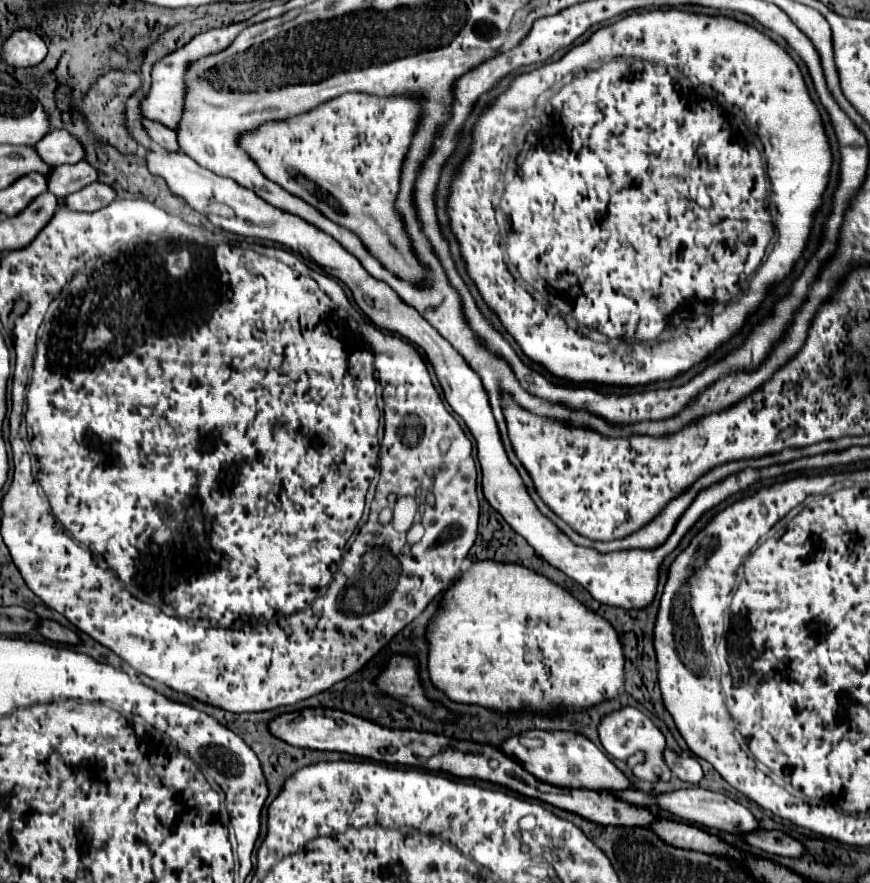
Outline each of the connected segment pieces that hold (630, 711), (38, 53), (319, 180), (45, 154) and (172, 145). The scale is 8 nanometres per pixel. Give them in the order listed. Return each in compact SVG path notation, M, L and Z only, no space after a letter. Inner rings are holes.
M623 706L607 716L601 718L599 726L597 726L597 732L599 732L599 740L605 748L605 752L611 756L611 758L617 758L617 760L627 760L635 750L645 750L647 754L647 760L645 764L639 764L633 768L633 776L639 778L639 780L647 780L647 782L667 782L671 778L671 770L665 766L663 762L663 750L665 750L665 734L637 708L633 706Z
M17 28L13 30L1 48L1 58L5 64L13 68L27 68L37 66L47 56L47 46L43 38L29 30L29 28Z
M347 92L339 98L281 122L263 122L239 138L239 146L257 162L263 176L315 206L323 216L355 232L367 252L393 276L417 288L427 286L427 266L415 256L407 226L397 212L397 194L403 162L423 118L423 100L385 100L383 96Z
M51 130L33 148L39 154L39 158L43 158L43 162L51 168L83 160L81 144L65 130Z
M141 118L141 122L143 122L143 128L145 128L145 132L149 134L149 138L157 144L157 146L161 146L163 150L179 150L179 146L177 146L177 138L175 138L175 130L171 130L169 126L165 126L165 124L161 124L161 122L155 122L155 120L149 120L149 118Z

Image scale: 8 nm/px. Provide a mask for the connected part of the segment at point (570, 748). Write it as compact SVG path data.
M527 730L521 732L517 736L507 738L499 750L503 754L507 754L509 758L513 758L515 762L519 762L529 774L533 774L537 780L553 784L553 786L561 786L561 788L587 788L587 790L625 790L627 786L633 788L631 780L625 778L621 774L621 770L617 770L617 766L607 758L607 754L603 754L591 740L587 740L581 734L575 732L547 732L547 730Z

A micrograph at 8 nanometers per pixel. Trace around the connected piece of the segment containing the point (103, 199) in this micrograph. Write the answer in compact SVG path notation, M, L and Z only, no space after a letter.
M93 182L91 186L85 186L75 194L65 196L65 208L75 212L97 212L103 206L111 204L113 200L115 200L115 190L111 190L111 186Z

